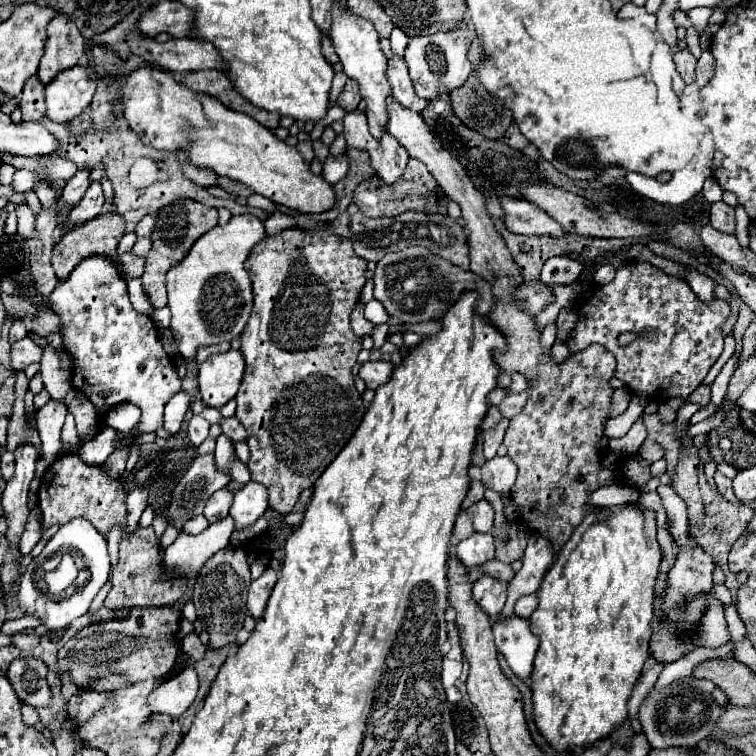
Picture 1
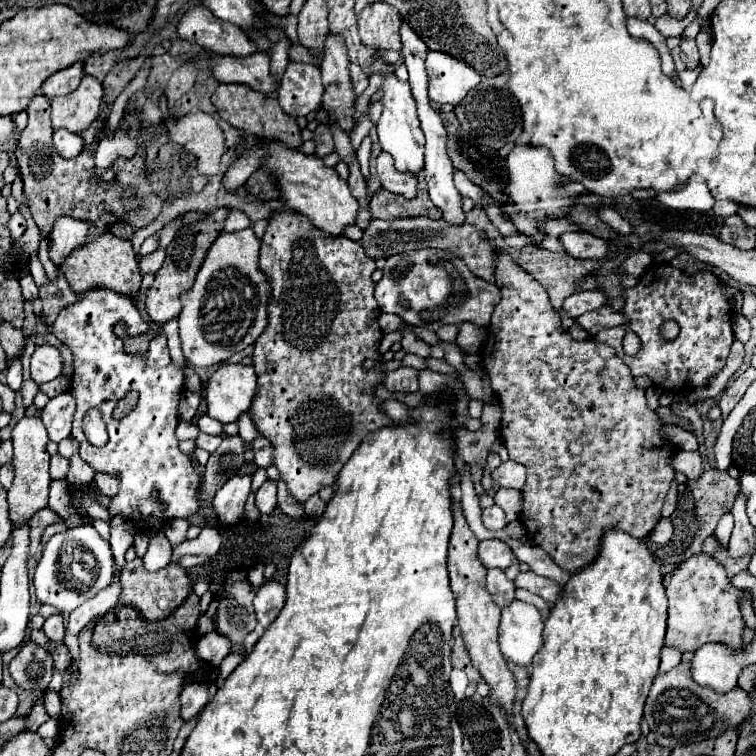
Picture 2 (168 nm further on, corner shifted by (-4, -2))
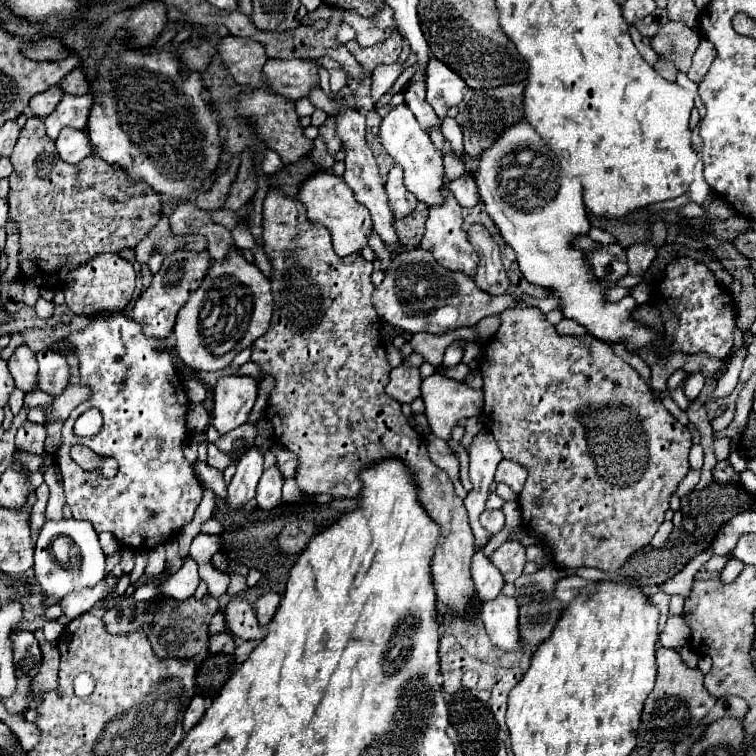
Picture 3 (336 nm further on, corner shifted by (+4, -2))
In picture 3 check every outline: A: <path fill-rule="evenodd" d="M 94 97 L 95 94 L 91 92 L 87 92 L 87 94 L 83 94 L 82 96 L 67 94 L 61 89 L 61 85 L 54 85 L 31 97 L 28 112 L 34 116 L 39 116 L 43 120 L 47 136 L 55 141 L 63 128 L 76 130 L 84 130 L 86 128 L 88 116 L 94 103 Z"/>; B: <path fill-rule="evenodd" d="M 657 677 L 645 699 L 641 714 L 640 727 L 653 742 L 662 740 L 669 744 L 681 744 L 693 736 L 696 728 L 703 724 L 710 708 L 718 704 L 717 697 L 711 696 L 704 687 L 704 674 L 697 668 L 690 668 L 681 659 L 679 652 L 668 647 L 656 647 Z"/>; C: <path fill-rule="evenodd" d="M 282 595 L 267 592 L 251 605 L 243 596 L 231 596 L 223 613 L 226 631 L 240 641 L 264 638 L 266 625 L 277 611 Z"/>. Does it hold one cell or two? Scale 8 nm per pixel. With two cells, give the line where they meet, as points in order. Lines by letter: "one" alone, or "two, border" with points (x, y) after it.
A: two, border (66, 93), (50, 113), (41, 118)
B: one
C: two, border (252, 605), (255, 618), (264, 630)

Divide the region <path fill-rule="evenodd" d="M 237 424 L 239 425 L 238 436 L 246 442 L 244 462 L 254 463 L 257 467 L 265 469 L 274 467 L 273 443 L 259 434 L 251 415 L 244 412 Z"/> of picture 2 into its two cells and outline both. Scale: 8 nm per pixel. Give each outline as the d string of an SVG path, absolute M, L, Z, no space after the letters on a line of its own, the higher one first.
M244 412L244 414L239 417L237 424L239 425L238 436L241 436L241 439L246 442L244 462L254 463L251 447L252 441L254 441L256 437L260 436L257 427L255 426L255 423L253 423L253 419L251 418L251 415L248 414L248 412Z
M260 435L252 441L252 453L254 464L257 467L270 468L274 467L274 448L273 443L265 436Z

